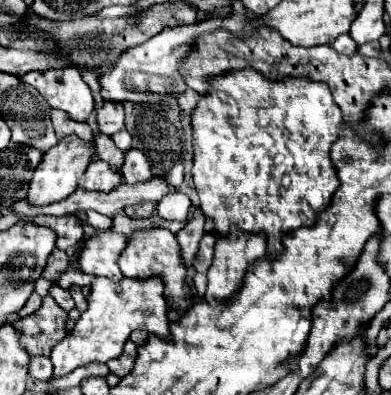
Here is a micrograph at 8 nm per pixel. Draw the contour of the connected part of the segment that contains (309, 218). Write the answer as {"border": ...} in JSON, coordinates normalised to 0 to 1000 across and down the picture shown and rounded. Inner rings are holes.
{"border":[[[614,175],[614,180],[588,180],[573,185],[568,195],[542,200],[542,225],[527,230],[506,266],[491,276],[491,347],[496,347],[496,468],[501,484],[512,494],[512,524],[522,534],[527,549],[542,549],[552,559],[552,595],[573,595],[583,590],[583,580],[593,570],[604,570],[619,585],[675,585],[685,595],[685,646],[691,656],[701,656],[716,635],[721,635],[721,590],[762,580],[762,575],[798,575],[808,559],[808,539],[839,524],[849,489],[864,478],[864,448],[844,403],[844,367],[859,357],[864,332],[875,322],[875,281],[870,271],[854,261],[849,235],[839,225],[834,210],[818,205],[798,205],[798,200],[767,200],[767,195],[726,195],[716,205],[691,205],[680,200],[670,185],[650,180],[650,175]]]}

